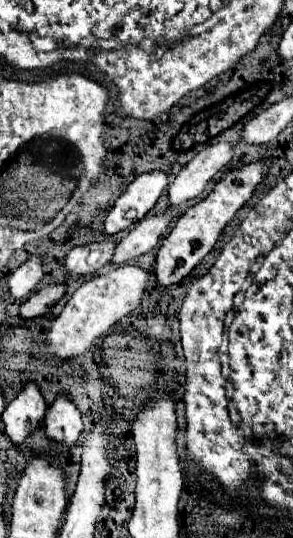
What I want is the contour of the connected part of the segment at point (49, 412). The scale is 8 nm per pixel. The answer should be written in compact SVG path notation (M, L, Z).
M59 394L53 404L49 404L49 408L45 410L45 430L47 436L59 444L63 444L63 448L71 448L77 440L77 436L83 430L83 422L81 422L81 412L77 410L75 402L71 398L67 398L65 394Z

